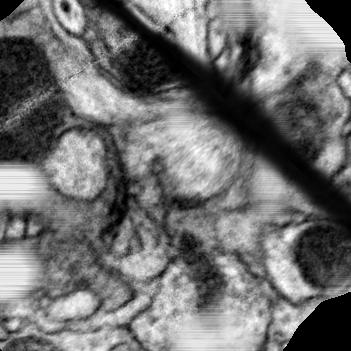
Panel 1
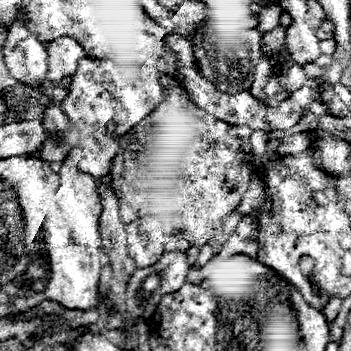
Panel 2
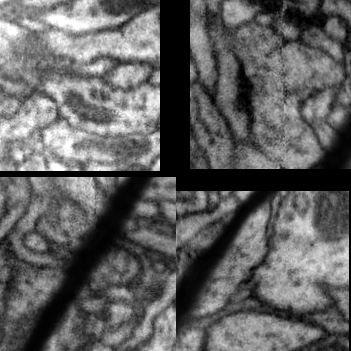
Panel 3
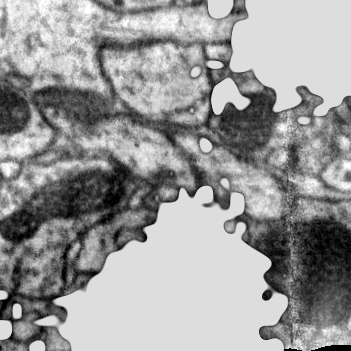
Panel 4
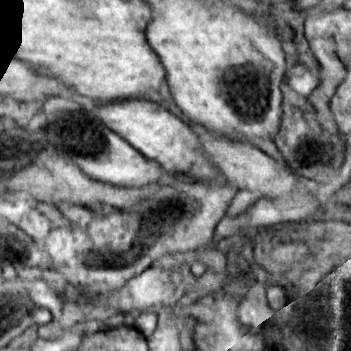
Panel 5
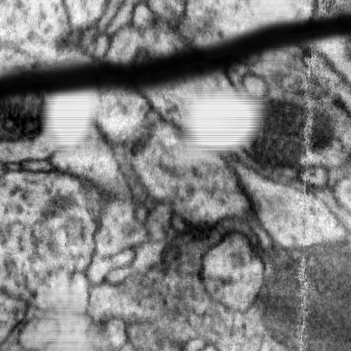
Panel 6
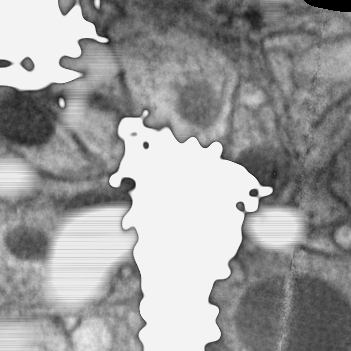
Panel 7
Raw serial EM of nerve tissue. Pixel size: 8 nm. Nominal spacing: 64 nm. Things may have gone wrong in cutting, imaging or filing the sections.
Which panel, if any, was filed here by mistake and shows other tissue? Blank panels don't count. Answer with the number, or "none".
2

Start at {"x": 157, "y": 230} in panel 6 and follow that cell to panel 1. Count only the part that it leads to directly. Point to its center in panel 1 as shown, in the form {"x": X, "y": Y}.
{"x": 150, "y": 195}

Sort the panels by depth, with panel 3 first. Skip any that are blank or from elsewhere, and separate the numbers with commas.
3, 5, 7, 4, 1, 6

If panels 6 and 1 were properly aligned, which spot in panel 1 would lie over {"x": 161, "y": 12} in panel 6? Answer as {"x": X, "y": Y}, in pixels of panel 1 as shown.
{"x": 335, "y": 108}

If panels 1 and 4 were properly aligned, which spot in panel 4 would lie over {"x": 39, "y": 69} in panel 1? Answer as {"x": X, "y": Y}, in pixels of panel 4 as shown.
{"x": 313, "y": 232}

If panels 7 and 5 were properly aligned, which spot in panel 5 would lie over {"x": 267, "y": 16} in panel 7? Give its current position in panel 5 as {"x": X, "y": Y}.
{"x": 305, "y": 0}

